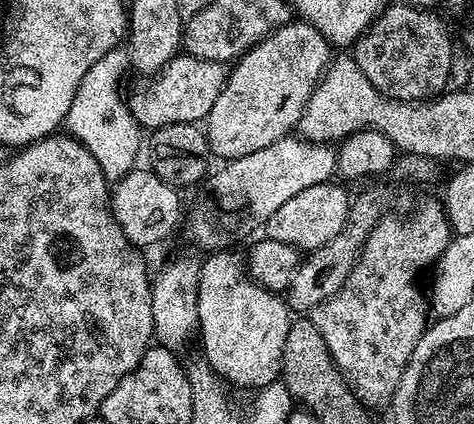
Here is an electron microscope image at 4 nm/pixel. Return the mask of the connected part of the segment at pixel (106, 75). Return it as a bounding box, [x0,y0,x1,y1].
[65,49,139,181]

